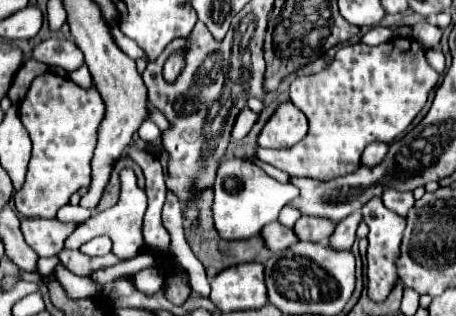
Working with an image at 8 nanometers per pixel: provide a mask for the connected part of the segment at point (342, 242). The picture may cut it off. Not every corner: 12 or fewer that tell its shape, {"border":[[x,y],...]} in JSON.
{"border":[[361,212],[341,220],[329,238],[335,250],[351,250]]}

